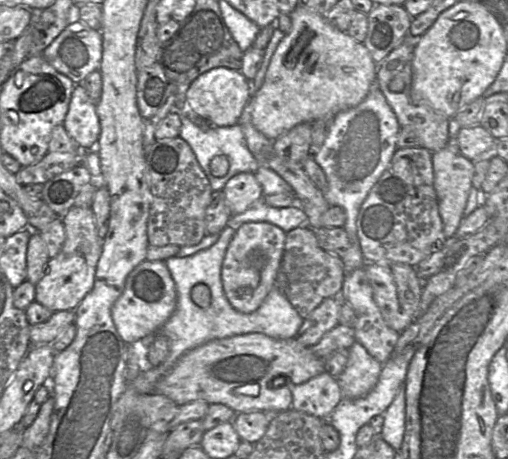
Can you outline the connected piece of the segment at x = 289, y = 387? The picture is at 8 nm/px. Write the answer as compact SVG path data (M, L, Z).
M250 333L243 335L236 335L223 339L214 339L204 343L192 350L186 352L176 363L174 368L166 376L161 378L155 388L155 393L164 395L178 404L186 404L195 400L203 400L208 404L223 404L233 409L236 413L262 411L262 412L281 412L291 408L293 387L302 384L311 378L314 378L325 370L324 359L317 357L310 347L304 346L299 343L295 337L290 339L275 339L262 333Z

